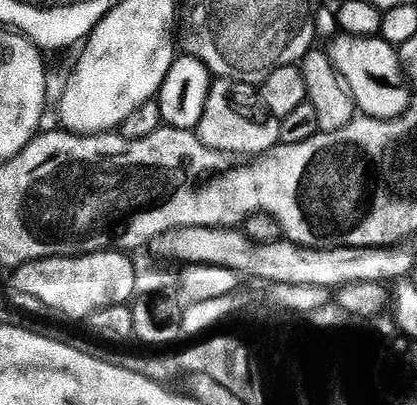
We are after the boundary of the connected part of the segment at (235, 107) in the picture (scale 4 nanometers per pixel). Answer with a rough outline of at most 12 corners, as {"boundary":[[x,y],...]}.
{"boundary":[[244,84],[211,86],[195,129],[206,151],[261,156],[281,123]]}

